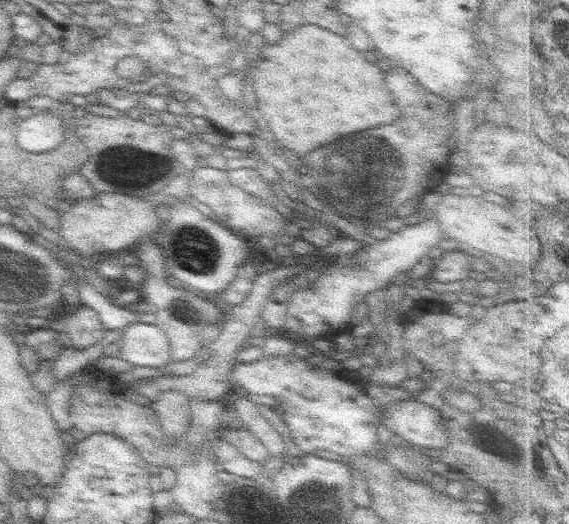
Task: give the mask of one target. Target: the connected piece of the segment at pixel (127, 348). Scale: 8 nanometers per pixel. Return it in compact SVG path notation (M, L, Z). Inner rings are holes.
M137 319L132 325L125 328L124 334L113 346L118 346L120 350L118 358L127 360L136 368L141 366L161 368L166 364L170 364L172 356L170 341L166 333L156 324L142 324Z

